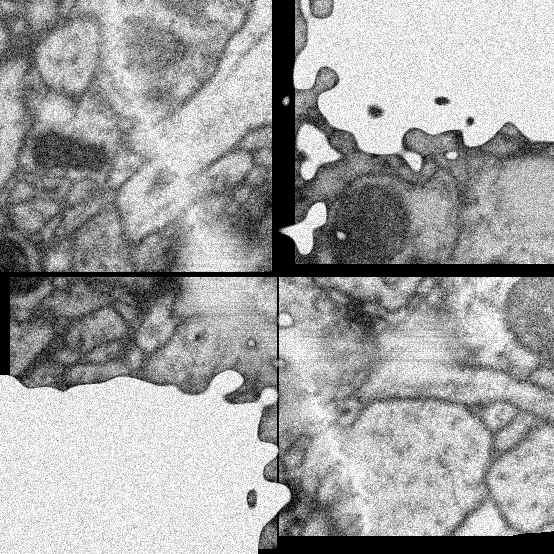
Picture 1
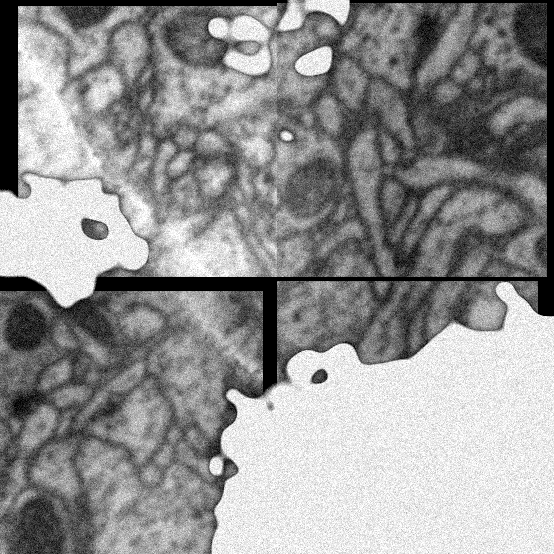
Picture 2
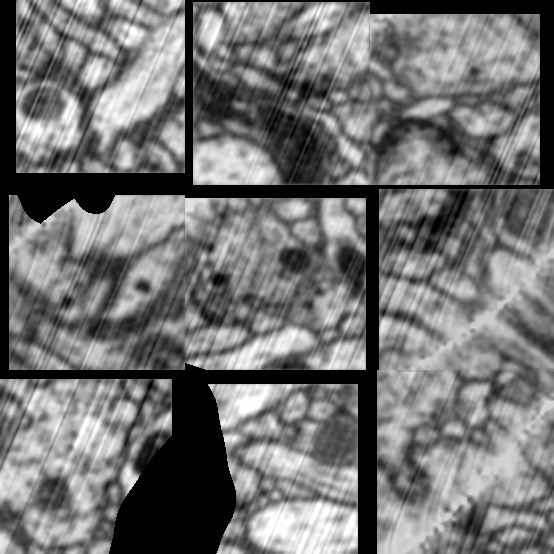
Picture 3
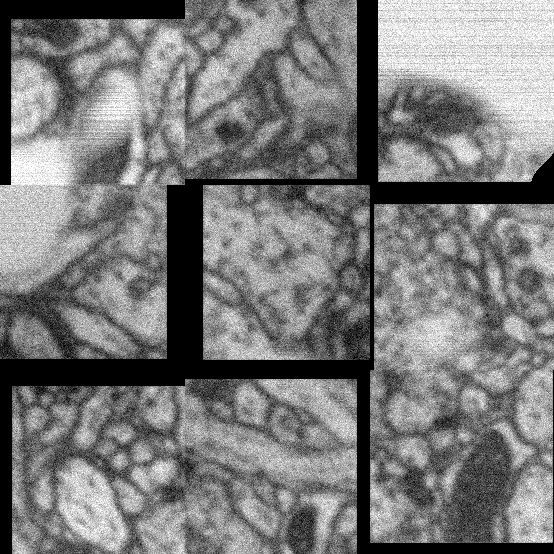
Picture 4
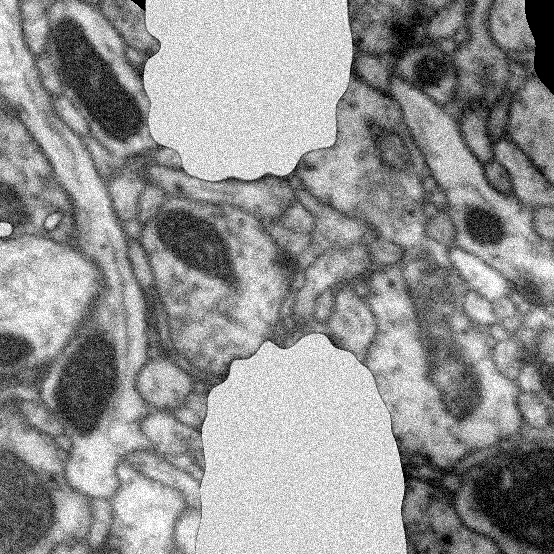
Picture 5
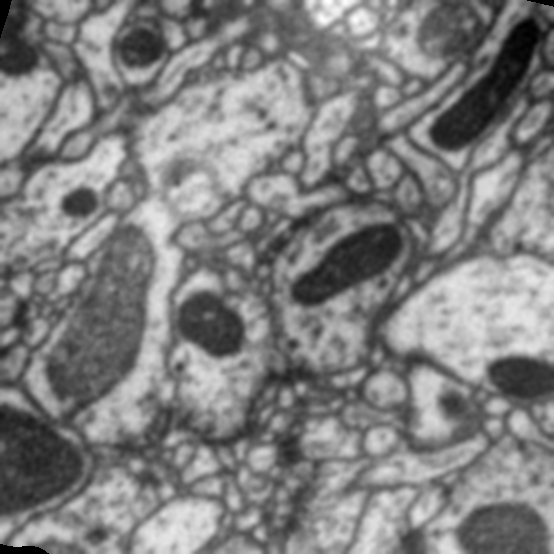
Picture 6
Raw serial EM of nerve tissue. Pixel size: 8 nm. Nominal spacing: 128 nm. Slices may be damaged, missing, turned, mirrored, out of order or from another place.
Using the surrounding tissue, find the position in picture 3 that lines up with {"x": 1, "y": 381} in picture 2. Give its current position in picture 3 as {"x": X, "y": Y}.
{"x": 235, "y": 248}

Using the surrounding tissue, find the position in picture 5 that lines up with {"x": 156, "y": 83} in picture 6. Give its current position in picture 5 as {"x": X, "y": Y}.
{"x": 418, "y": 98}

